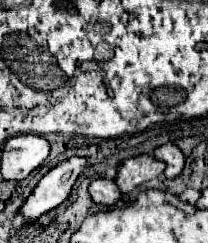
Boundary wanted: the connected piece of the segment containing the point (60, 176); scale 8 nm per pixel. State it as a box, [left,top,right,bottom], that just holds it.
[22,157,88,221]

